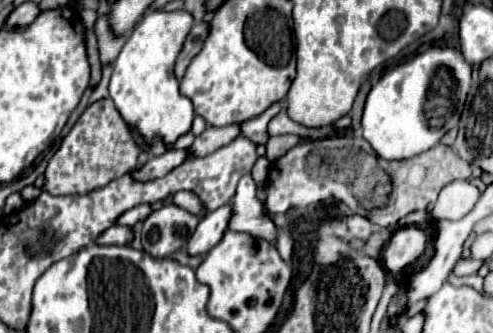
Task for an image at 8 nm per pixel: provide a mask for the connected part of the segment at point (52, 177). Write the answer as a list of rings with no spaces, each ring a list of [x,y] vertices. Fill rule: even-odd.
[[[110,97],[90,105],[70,133],[64,137],[60,149],[54,153],[46,167],[46,185],[50,195],[84,195],[98,187],[108,185],[112,179],[122,177],[136,165],[140,147],[134,143],[130,129],[122,115],[116,111]]]

